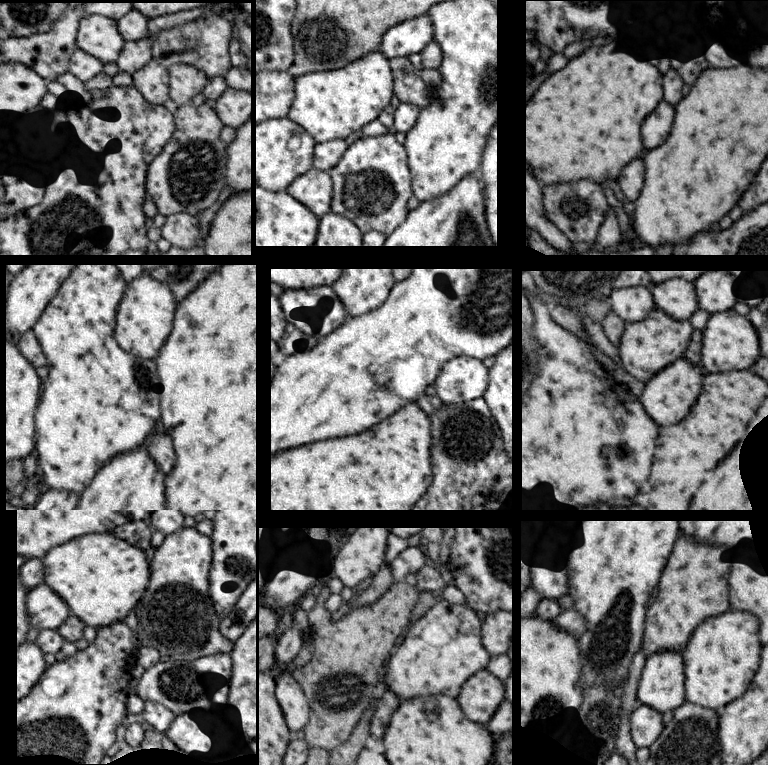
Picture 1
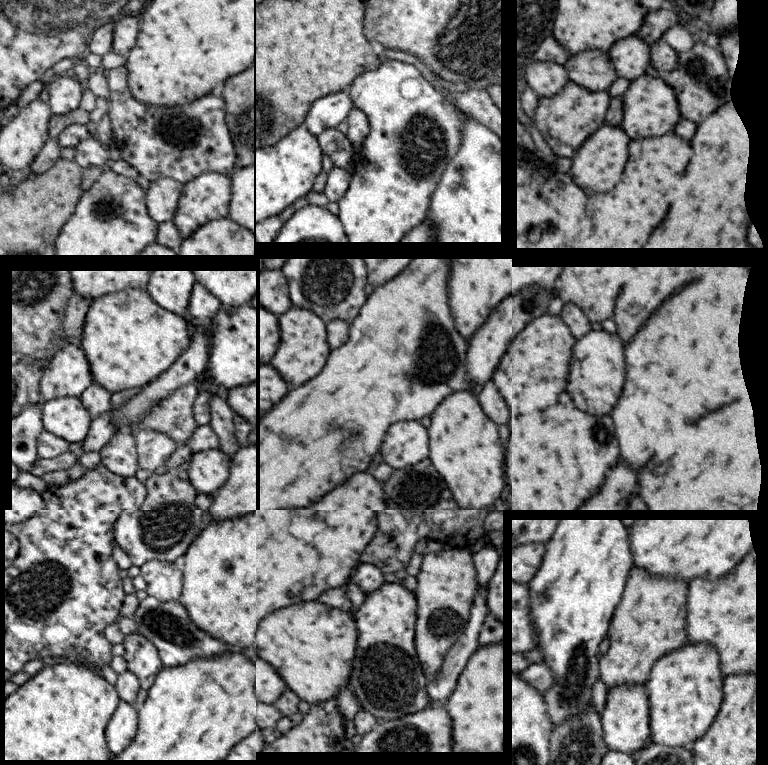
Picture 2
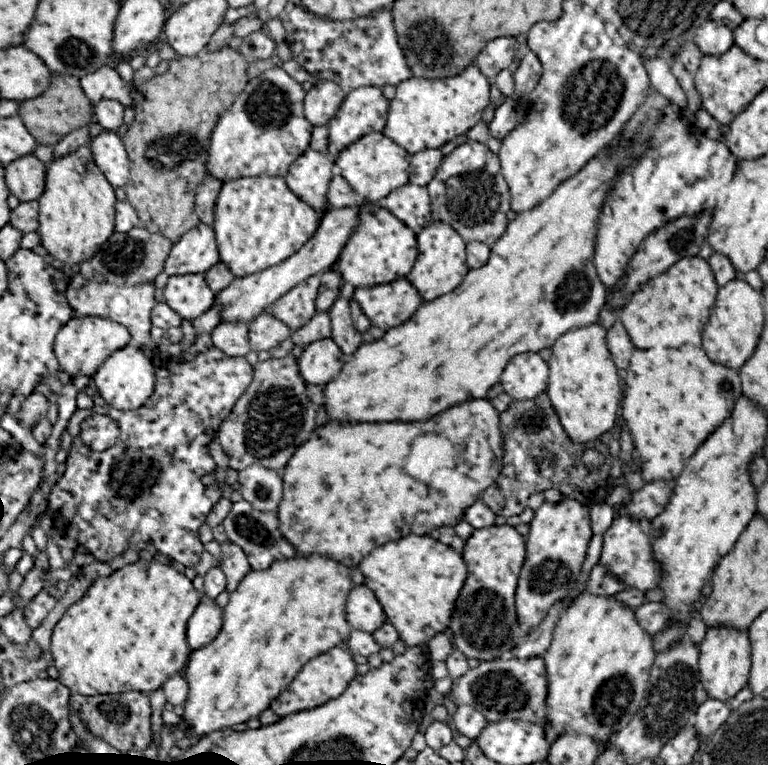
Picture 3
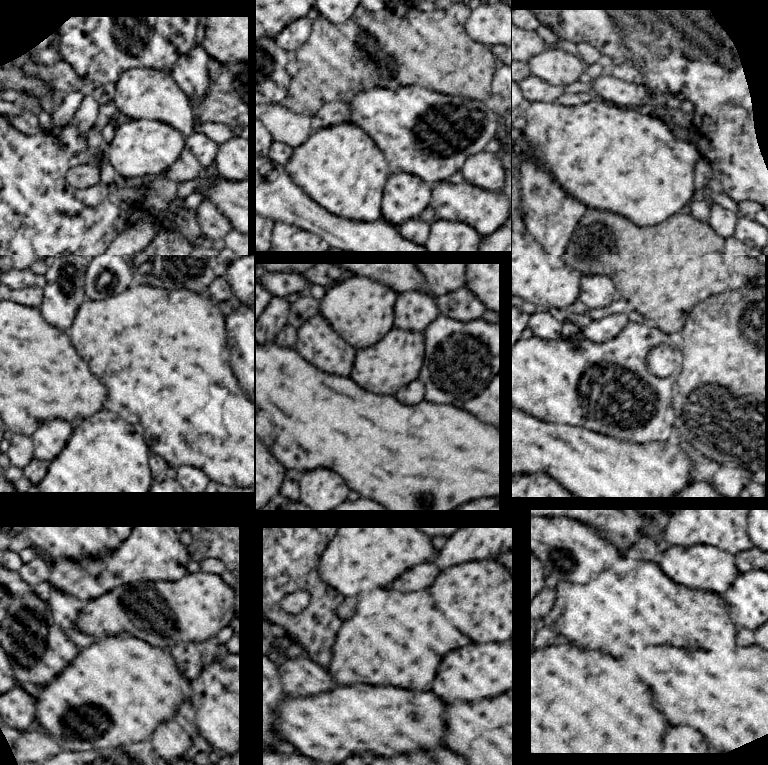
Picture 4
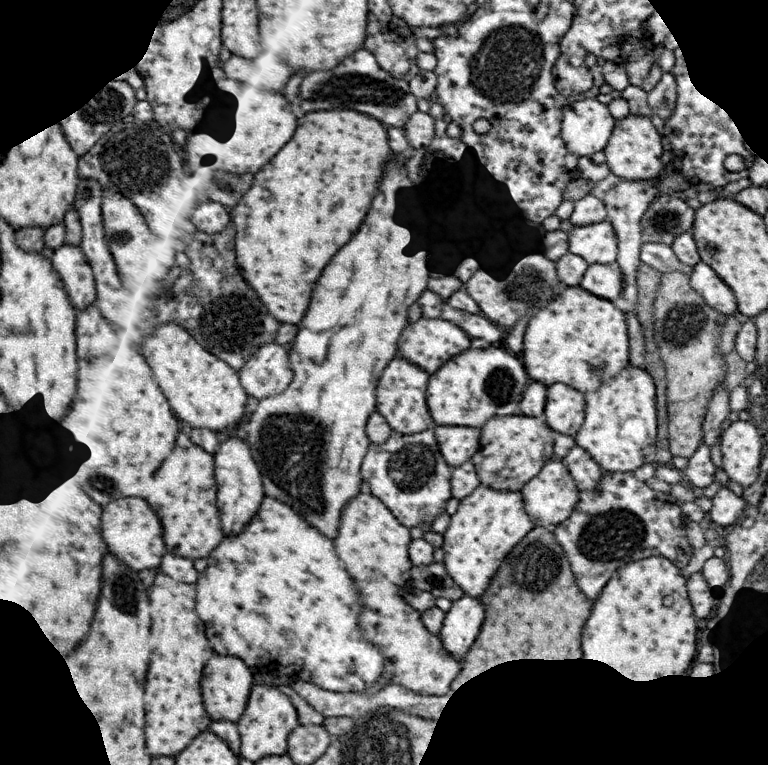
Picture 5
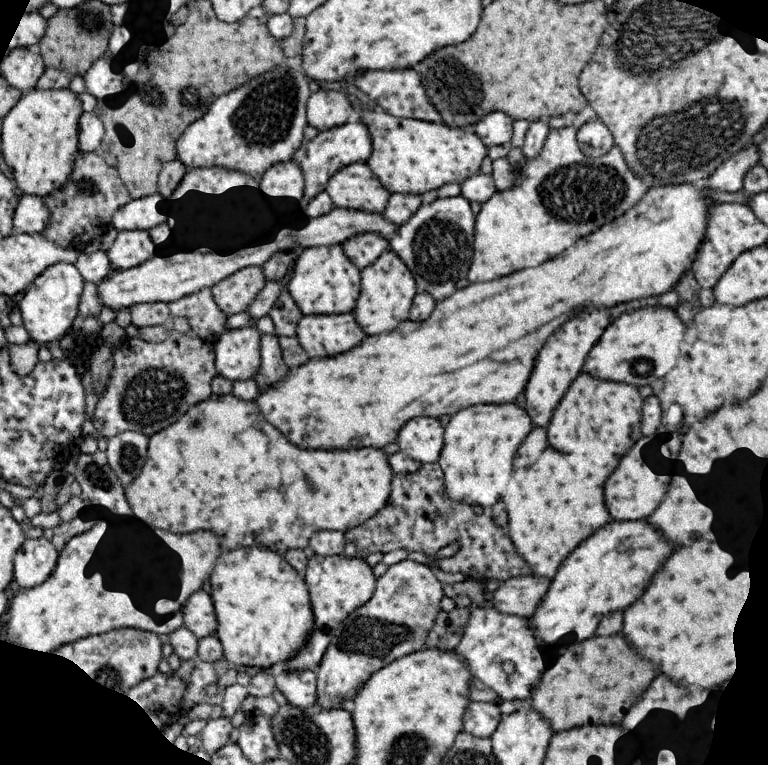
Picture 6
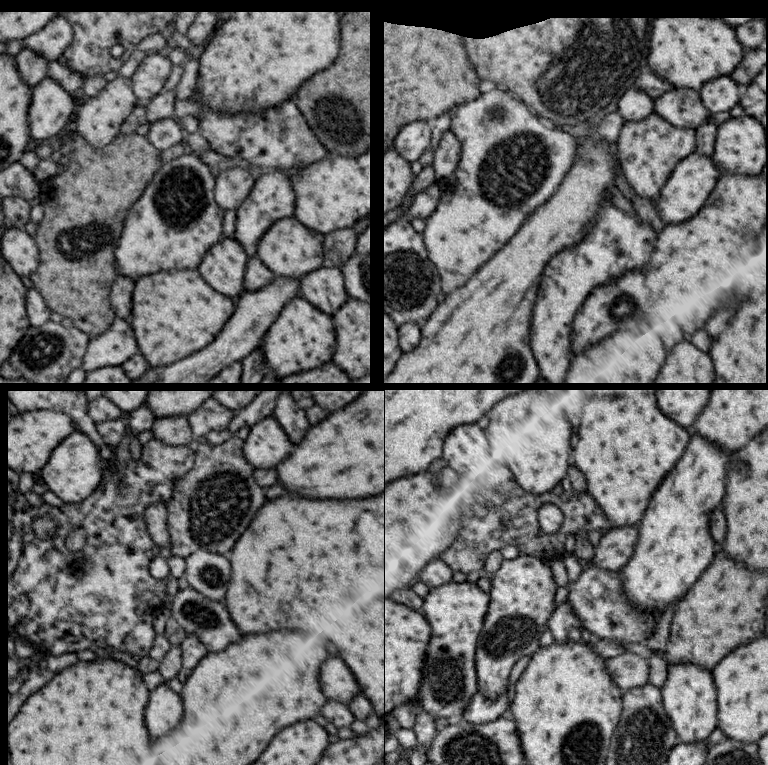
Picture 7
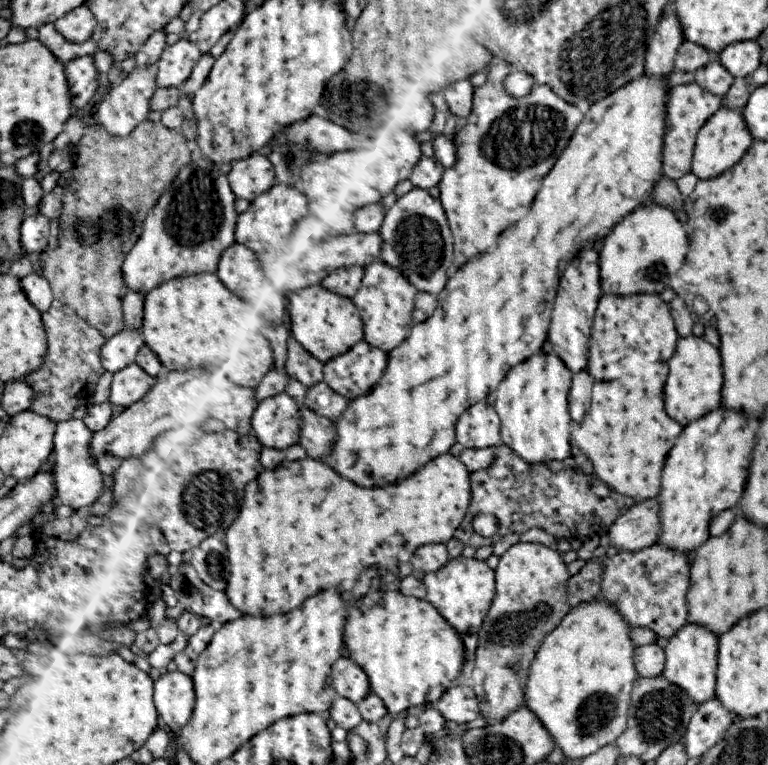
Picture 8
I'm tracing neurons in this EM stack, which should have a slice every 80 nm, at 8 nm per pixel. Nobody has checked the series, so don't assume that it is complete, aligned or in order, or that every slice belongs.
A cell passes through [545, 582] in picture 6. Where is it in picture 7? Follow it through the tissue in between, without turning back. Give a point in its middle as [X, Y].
[615, 548]

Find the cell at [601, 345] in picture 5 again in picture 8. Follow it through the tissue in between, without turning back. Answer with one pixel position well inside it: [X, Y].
[187, 322]

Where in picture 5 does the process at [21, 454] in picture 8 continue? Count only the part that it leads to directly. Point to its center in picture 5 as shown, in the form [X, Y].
[633, 150]

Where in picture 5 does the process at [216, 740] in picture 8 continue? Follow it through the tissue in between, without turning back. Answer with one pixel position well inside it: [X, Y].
[312, 14]

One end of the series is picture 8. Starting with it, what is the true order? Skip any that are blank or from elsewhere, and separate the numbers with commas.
8, 6, 4, 7, 3, 2, 1, 5

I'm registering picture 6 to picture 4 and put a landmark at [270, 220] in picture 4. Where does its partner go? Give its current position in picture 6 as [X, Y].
[200, 290]

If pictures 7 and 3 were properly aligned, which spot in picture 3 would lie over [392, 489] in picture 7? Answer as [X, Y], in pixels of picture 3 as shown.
[452, 416]

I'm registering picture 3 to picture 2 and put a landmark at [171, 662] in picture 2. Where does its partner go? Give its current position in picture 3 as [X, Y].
[259, 567]

